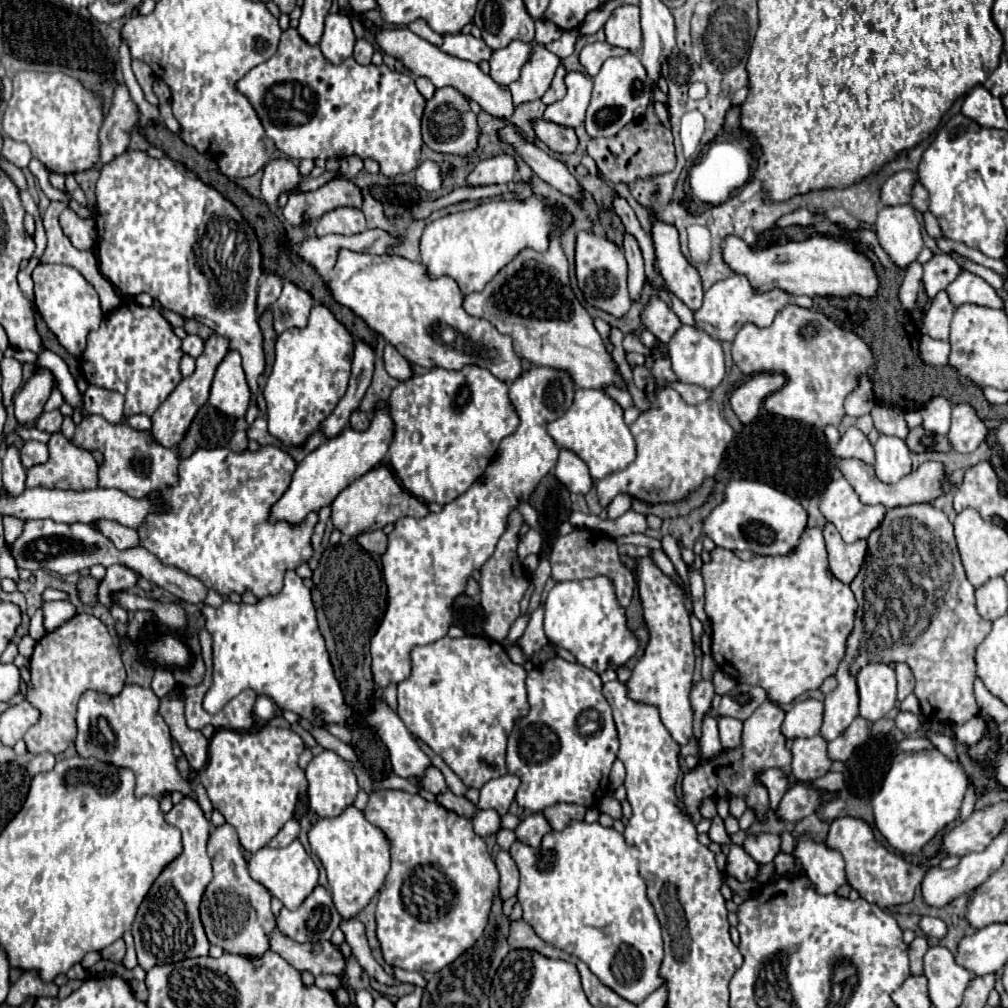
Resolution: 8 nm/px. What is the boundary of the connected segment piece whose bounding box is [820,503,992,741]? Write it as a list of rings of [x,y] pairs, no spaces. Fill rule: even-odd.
[[[910,505],[910,507],[894,507],[888,509],[884,521],[870,533],[866,561],[850,583],[850,589],[856,595],[858,611],[854,629],[846,641],[846,655],[840,661],[836,671],[838,687],[826,695],[824,701],[824,723],[820,735],[826,741],[836,739],[858,715],[858,671],[868,663],[896,663],[904,661],[916,679],[916,697],[920,701],[922,713],[928,721],[942,723],[964,723],[978,715],[978,705],[974,701],[974,649],[984,641],[990,633],[990,621],[984,621],[976,613],[974,605],[974,587],[966,579],[958,547],[954,541],[954,531],[948,515],[934,505]],[[900,575],[906,581],[898,581],[894,577]]]

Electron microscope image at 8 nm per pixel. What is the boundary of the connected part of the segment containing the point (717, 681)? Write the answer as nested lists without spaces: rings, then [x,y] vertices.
[[[720,670],[715,672],[712,682],[714,683],[716,693],[720,696],[729,693],[737,684],[735,679],[732,679],[732,677]]]

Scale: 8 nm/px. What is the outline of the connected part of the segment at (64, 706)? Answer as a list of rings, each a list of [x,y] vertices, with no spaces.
[[[88,613],[74,615],[58,629],[46,633],[34,647],[30,659],[32,689],[26,691],[28,701],[40,711],[40,721],[28,729],[24,741],[30,753],[62,753],[76,739],[76,705],[86,689],[116,695],[120,693],[126,671],[120,659],[120,651],[114,645],[106,625]]]

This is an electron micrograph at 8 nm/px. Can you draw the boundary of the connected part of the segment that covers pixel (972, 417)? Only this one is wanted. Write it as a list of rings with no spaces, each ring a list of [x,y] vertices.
[[[960,403],[952,407],[952,425],[948,431],[948,439],[952,449],[958,453],[972,453],[984,443],[988,437],[986,423],[978,417],[976,409],[968,403]]]

